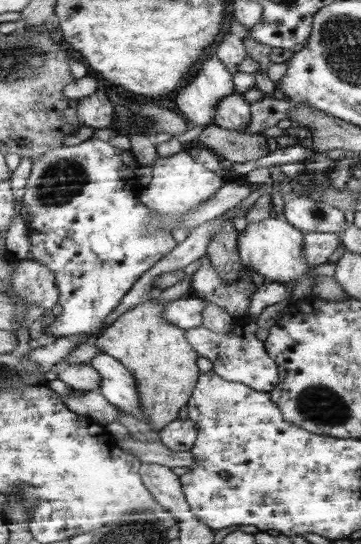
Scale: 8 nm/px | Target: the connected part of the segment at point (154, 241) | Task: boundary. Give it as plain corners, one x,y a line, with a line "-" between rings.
94,136
77,145
54,148
33,160
22,200
30,214
29,257
53,272
62,294
53,323
43,326
44,334
57,338
99,333
99,327
118,309
139,278
178,246
173,234
158,227
160,220
135,196
140,165
131,150
111,146

